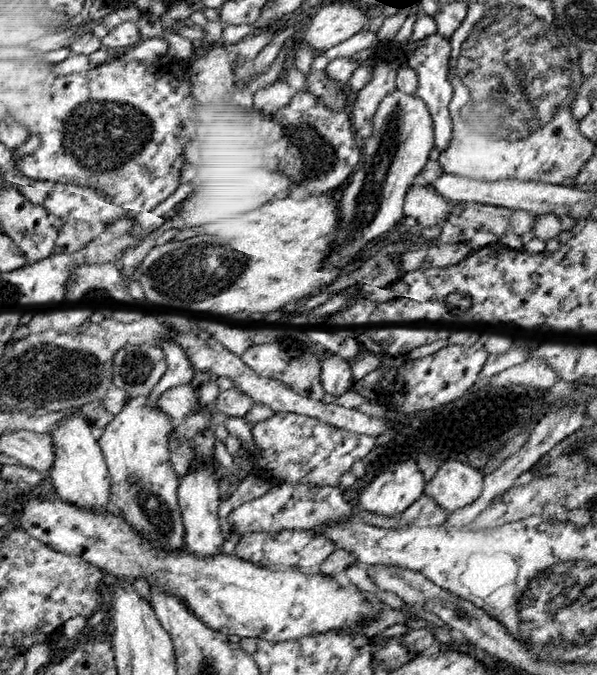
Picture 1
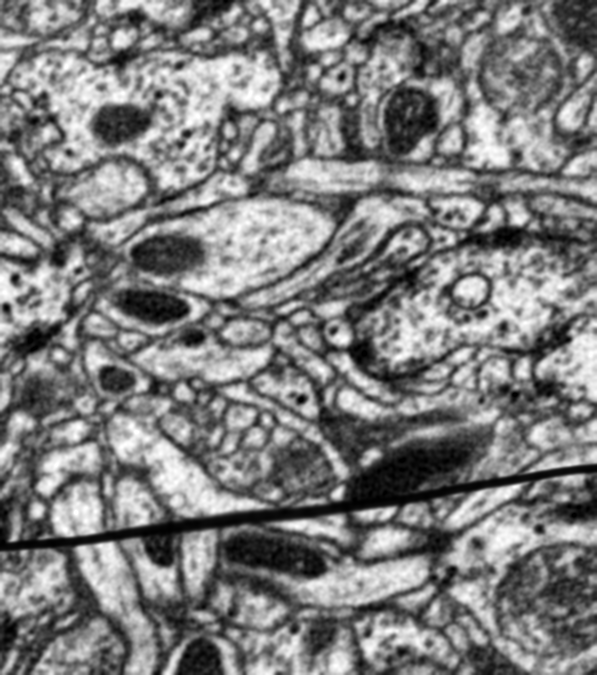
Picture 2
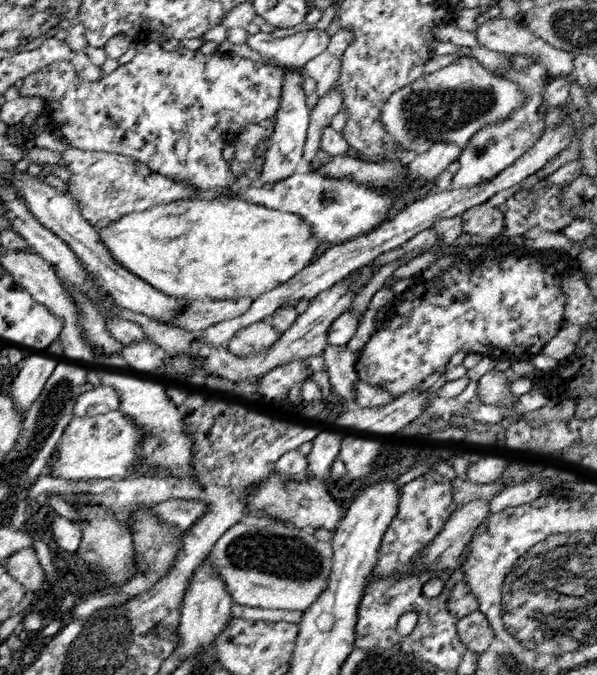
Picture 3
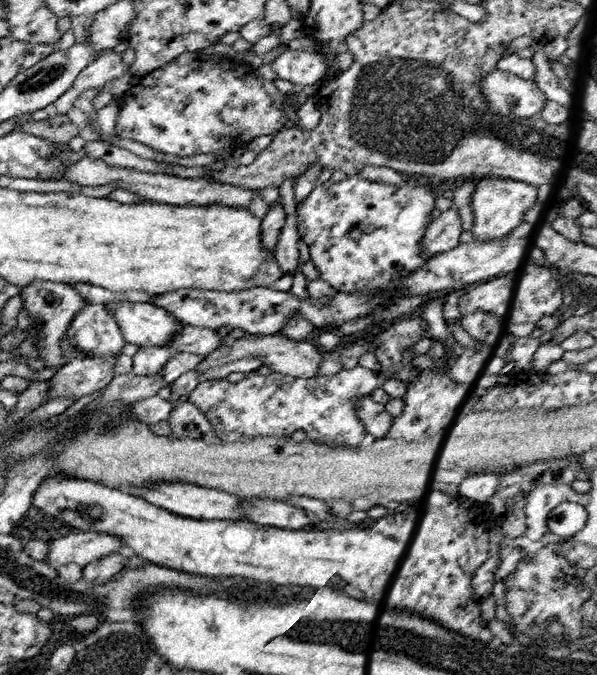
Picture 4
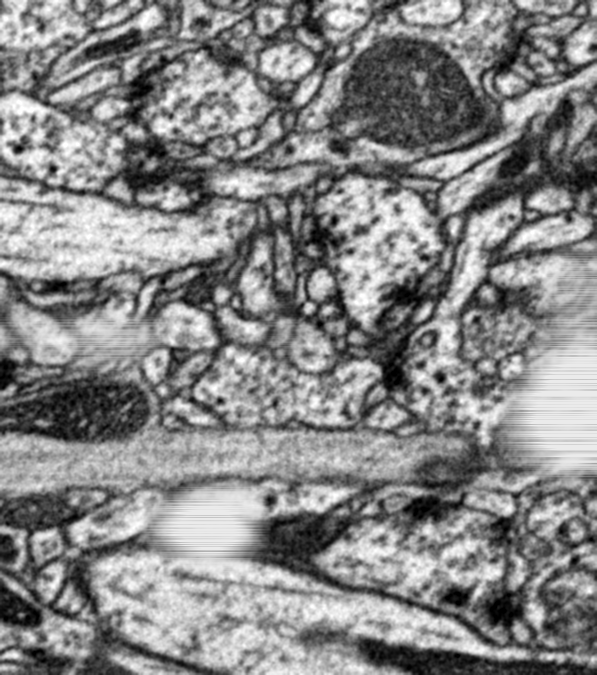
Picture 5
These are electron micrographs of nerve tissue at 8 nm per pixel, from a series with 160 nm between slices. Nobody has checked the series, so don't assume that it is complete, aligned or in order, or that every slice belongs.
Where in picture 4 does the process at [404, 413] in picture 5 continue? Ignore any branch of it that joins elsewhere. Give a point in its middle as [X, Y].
[374, 417]

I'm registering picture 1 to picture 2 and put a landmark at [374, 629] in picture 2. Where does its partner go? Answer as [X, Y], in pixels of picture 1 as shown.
[384, 635]

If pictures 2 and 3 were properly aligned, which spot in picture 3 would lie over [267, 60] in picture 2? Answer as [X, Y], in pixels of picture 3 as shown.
[265, 64]

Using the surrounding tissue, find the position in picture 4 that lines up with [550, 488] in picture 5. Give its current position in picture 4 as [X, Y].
[544, 475]

